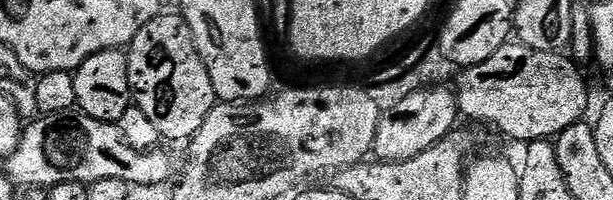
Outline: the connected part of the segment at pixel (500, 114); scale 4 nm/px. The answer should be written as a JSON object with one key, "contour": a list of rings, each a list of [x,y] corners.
{"contour":[[[508,42],[485,62],[462,69],[459,75],[459,110],[464,117],[488,124],[499,132],[504,132],[511,140],[551,140],[560,136],[569,126],[580,123],[587,112],[587,84],[579,73],[580,65],[570,55],[557,52],[542,52],[518,42]]]}

